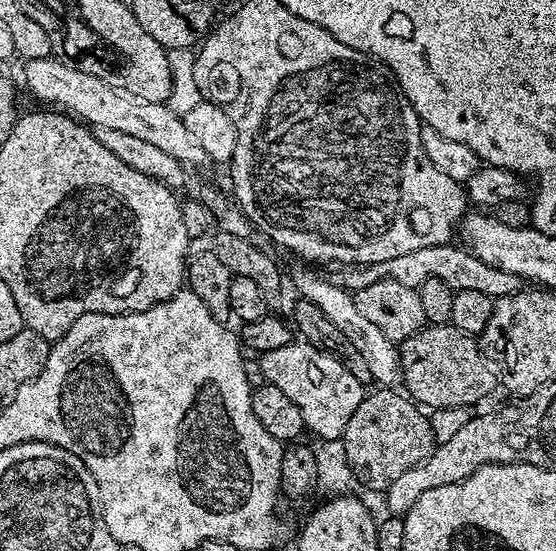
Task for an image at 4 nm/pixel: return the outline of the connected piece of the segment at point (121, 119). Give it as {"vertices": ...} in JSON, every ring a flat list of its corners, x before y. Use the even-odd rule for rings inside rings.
{"vertices":[[58,57,28,59,21,65,21,82,23,79,27,89,46,102,43,104,53,105,91,128,112,129,116,133,140,137,140,141,157,145,168,153,168,157,176,157,184,165,207,162,204,148,197,143,196,137,192,137,192,133,188,133,188,125,184,125,182,116,170,110,166,103,144,101,144,97,136,97,136,93,130,93,128,89,108,85,104,79,92,77,92,73,84,73]]}

